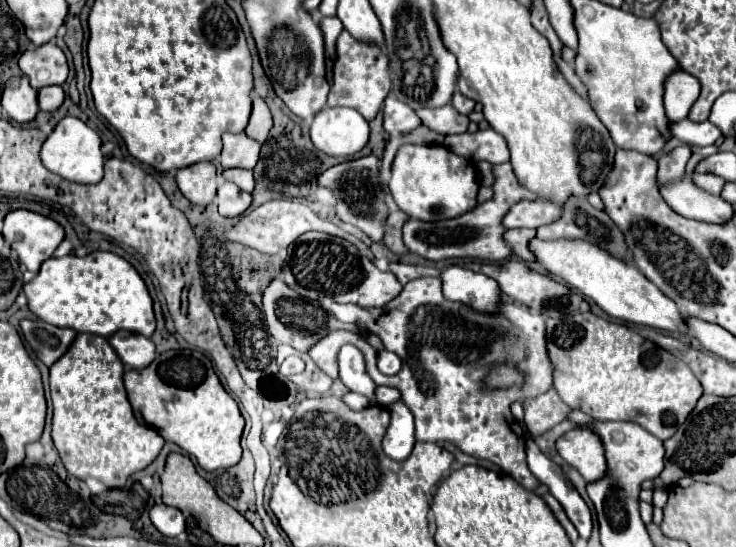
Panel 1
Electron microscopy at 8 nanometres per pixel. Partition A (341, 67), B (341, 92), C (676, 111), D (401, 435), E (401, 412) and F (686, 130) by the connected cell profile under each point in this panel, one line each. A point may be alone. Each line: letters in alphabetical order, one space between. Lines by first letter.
A B
C
D E
F

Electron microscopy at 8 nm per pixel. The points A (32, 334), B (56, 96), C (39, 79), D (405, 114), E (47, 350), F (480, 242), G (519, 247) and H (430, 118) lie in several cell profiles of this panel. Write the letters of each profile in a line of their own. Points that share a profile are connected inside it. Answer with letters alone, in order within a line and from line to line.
A E
B
C
D
F
G
H

